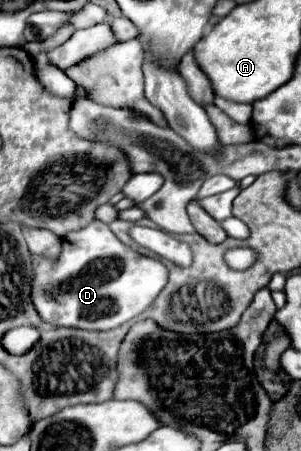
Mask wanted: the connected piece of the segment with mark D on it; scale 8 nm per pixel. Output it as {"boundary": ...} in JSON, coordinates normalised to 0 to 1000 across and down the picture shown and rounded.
{"boundary":[[[309,488],[276,510],[229,514],[229,523],[216,523],[209,532],[209,559],[196,576],[150,576],[143,568],[110,568],[110,603],[116,621],[103,661],[130,701],[163,718],[276,727],[276,732],[369,732],[462,701],[488,678],[508,674],[522,652],[548,639],[561,608],[561,599],[535,576],[475,568],[442,550],[415,545],[369,514],[369,506],[329,488]]]}

